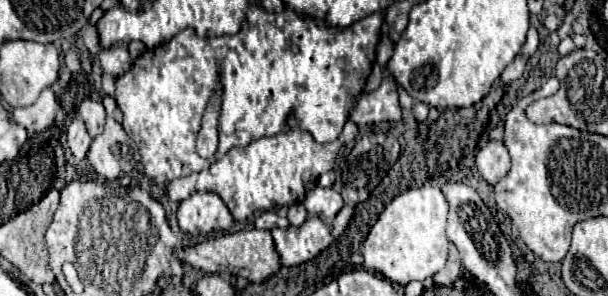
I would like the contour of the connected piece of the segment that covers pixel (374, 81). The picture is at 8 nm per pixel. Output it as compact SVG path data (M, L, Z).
M374 63L372 66L371 73L366 81L365 91L371 92L372 90L378 88L378 86L381 84L382 79L383 69L380 65Z

